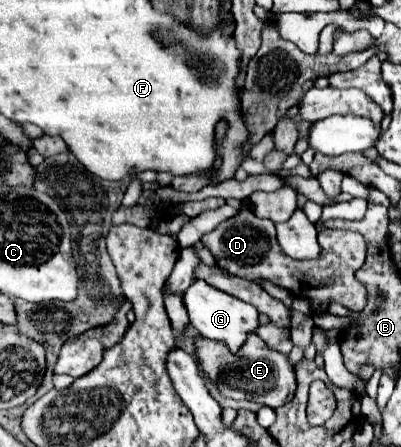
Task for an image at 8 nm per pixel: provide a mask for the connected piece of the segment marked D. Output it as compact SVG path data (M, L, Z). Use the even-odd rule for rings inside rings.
M241 208L237 216L223 220L215 230L203 234L201 242L211 250L219 268L251 282L269 280L285 290L291 290L295 298L307 298L313 304L313 314L325 314L331 302L339 302L353 312L361 312L367 304L367 290L355 278L355 272L365 262L365 240L359 232L321 228L319 258L293 260L281 252L273 222L257 218L251 208Z

